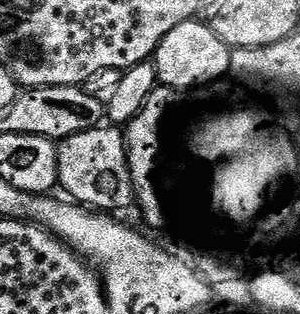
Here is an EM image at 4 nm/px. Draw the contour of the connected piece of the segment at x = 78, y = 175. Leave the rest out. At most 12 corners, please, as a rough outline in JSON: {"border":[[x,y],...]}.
{"border":[[99,125],[58,143],[58,181],[75,204],[135,202],[126,137]]}

